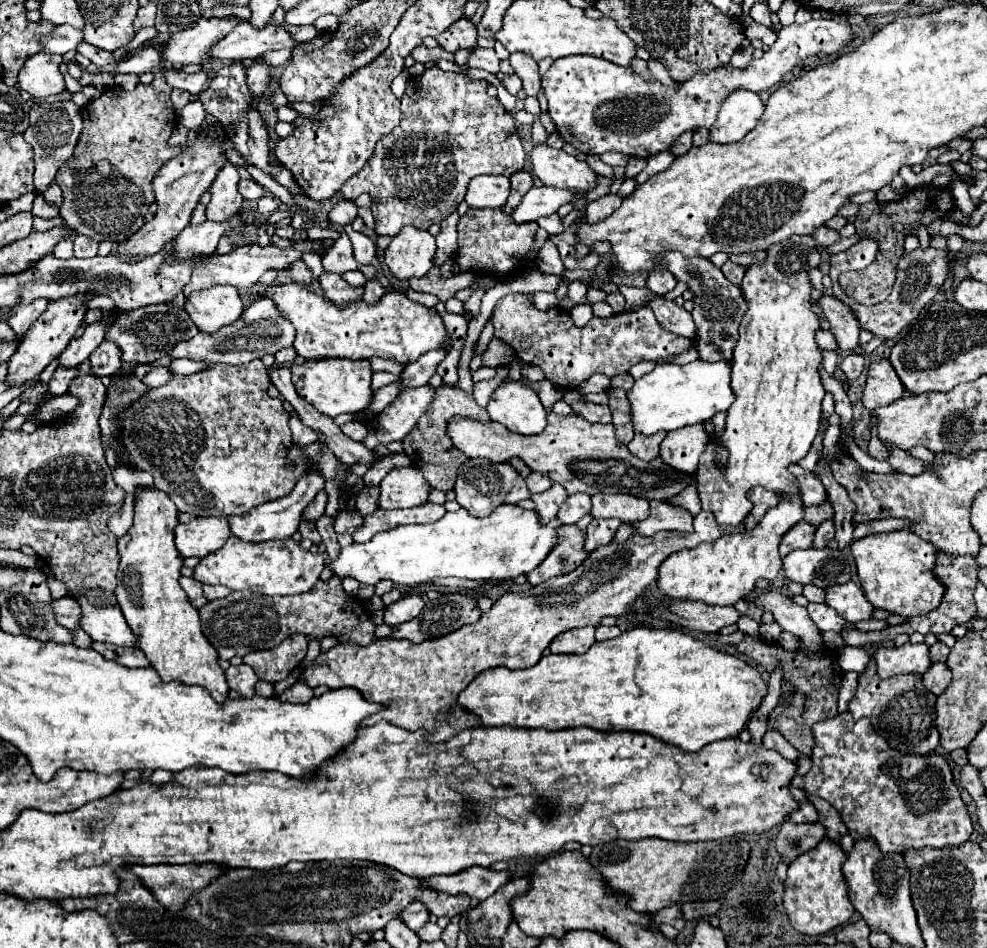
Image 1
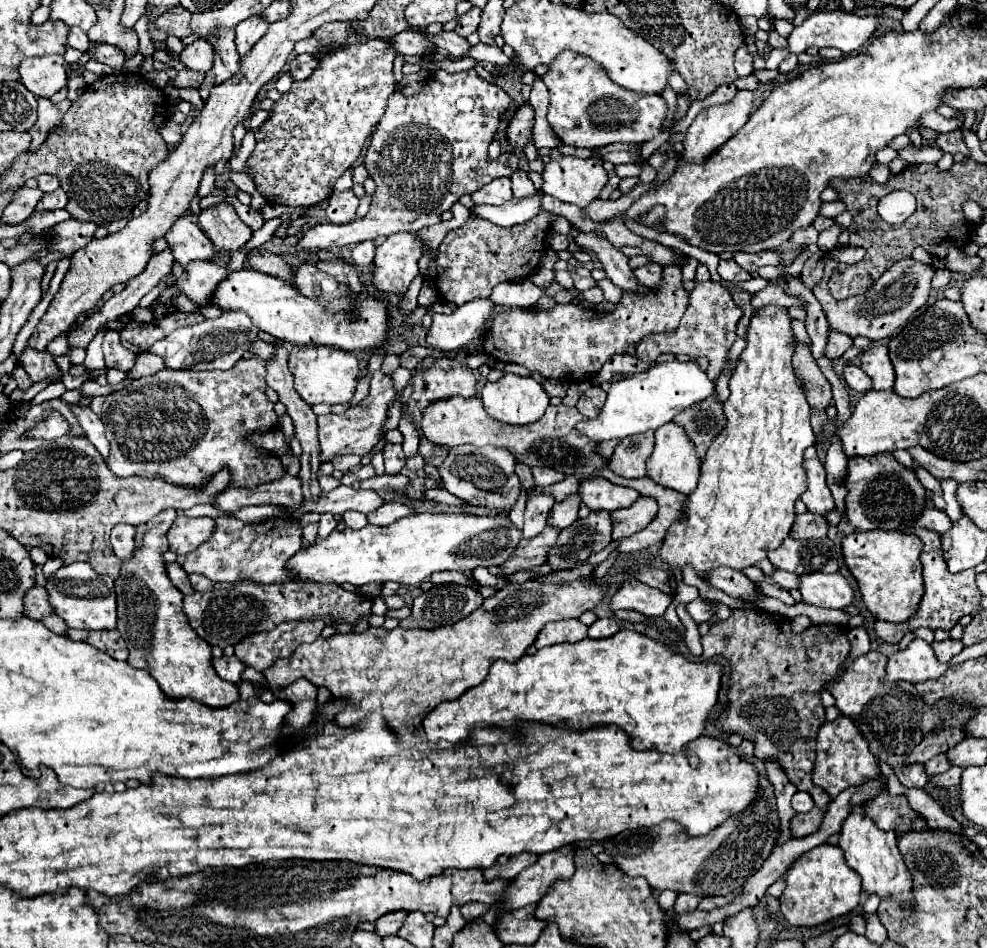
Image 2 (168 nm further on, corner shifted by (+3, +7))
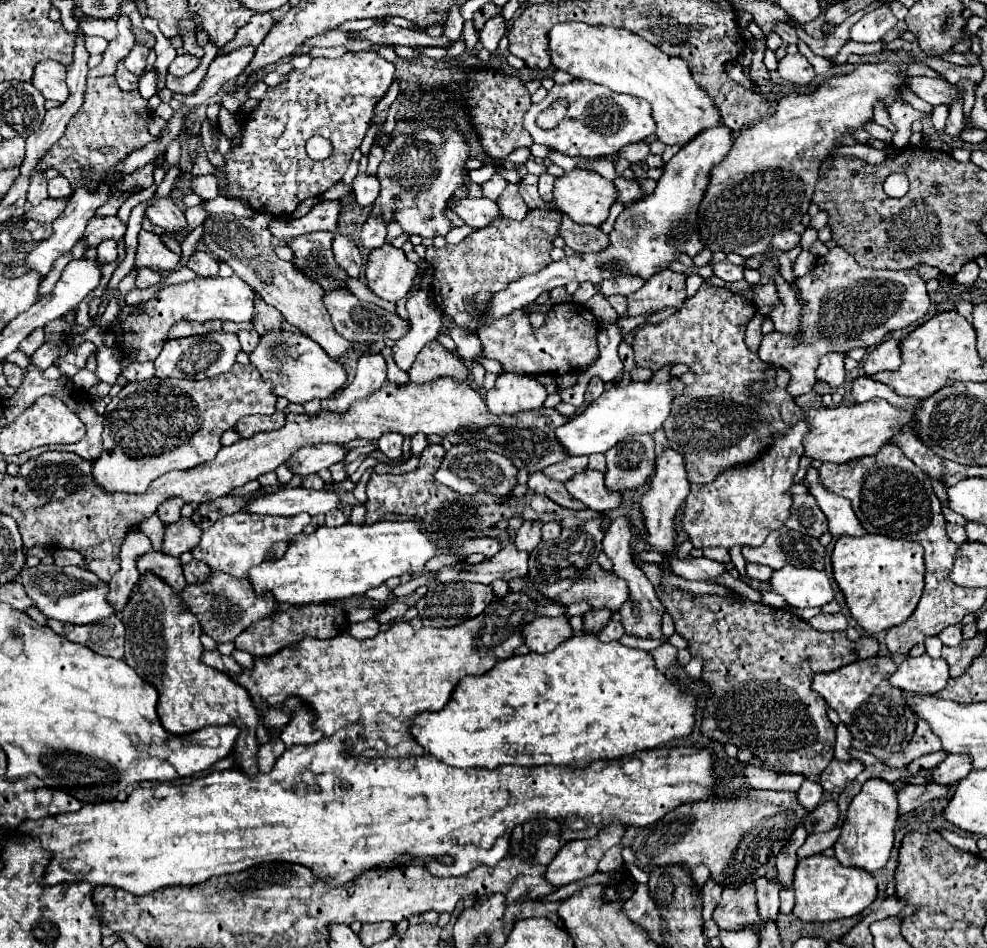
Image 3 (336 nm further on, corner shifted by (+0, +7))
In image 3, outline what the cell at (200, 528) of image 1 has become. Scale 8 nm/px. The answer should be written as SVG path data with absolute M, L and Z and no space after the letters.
M181 518L179 522L167 526L161 552L169 556L181 556L183 552L191 550L191 546L197 546L199 538L199 526L195 526L189 518Z

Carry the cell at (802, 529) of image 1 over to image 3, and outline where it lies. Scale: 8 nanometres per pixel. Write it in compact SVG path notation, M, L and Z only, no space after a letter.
M801 494L793 496L791 516L787 518L785 526L795 532L819 538L821 534L827 532L827 518L811 494Z

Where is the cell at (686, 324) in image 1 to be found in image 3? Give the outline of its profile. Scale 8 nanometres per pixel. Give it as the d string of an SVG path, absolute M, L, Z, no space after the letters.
M563 216L563 222L559 226L559 236L565 240L569 248L575 252L599 252L607 246L609 238L603 234L601 228L595 226L581 226L571 222L567 216Z

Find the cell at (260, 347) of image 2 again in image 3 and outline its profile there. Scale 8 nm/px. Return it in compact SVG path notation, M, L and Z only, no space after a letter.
M239 330L237 332L237 338L239 338L239 342L241 342L241 348L249 354L249 352L253 352L253 348L257 346L257 342L259 342L259 334L255 332L255 330Z

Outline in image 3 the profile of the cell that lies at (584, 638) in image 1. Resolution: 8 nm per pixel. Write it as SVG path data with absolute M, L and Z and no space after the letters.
M565 616L535 618L523 628L525 646L533 652L551 652L567 638L571 638L571 626Z

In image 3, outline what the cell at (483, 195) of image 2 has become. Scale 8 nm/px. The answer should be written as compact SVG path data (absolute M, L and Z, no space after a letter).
M507 184L505 192L497 200L497 206L499 206L499 210L501 210L503 216L513 218L513 220L523 220L527 216L527 212L529 212L529 208L523 202L523 198L519 196L515 184Z

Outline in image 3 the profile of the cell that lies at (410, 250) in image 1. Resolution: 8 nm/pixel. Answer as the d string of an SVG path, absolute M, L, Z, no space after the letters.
M383 244L381 248L371 250L367 258L365 278L367 286L381 300L397 302L401 300L417 274L417 264L409 262L401 248Z

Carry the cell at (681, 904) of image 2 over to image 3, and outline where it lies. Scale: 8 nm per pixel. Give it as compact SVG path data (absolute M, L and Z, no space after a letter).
M709 878L709 880L705 882L705 886L703 886L703 918L705 918L705 920L711 920L713 910L715 910L715 906L719 904L721 890L723 890L723 886L717 884L713 878Z

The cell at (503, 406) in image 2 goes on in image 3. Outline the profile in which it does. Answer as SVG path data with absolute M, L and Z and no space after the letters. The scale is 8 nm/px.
M499 374L495 386L485 394L485 404L491 414L515 414L541 408L545 398L547 392L537 378Z

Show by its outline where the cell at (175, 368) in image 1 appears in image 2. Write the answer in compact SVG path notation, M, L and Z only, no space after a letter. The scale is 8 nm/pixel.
M142 352L138 358L136 358L136 364L134 368L130 370L130 378L140 378L140 376L150 376L150 374L156 374L158 370L164 370L166 364L160 356L152 354L152 352Z

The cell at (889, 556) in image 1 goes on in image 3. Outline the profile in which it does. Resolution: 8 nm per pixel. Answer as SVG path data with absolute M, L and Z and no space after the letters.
M865 534L859 538L841 536L831 554L833 578L845 596L851 616L869 634L903 624L923 594L923 548L917 542Z

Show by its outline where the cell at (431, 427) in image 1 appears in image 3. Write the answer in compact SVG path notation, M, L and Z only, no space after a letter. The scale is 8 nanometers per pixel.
M439 340L427 342L419 352L413 368L409 370L409 378L415 384L427 384L439 376L453 376L457 380L465 380L469 374L467 366L459 356L449 352Z

